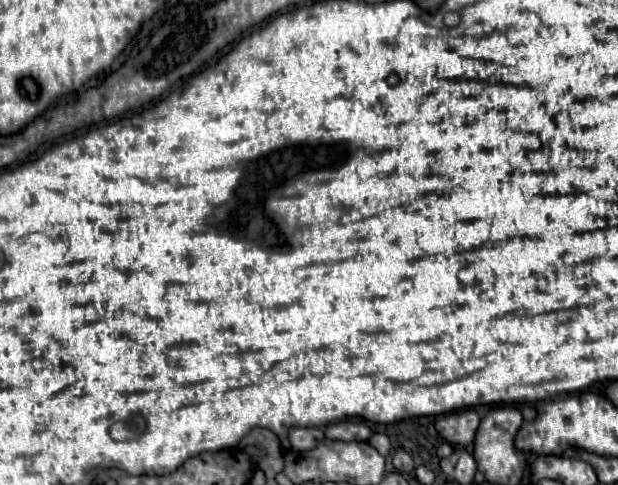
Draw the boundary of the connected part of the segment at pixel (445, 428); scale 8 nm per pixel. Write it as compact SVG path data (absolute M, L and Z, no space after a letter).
M472 409L464 413L444 415L436 421L438 433L452 445L470 445L474 441L478 425L480 425L480 417Z

